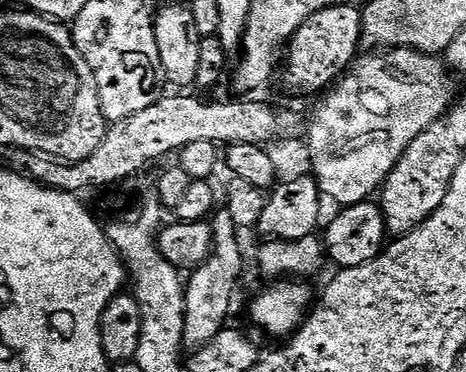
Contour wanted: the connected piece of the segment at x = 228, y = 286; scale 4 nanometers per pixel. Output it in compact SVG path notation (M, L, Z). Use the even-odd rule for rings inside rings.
M228 212L219 214L215 215L212 222L212 254L201 266L191 271L192 279L188 278L186 282L184 337L188 340L197 338L196 342L200 344L211 341L229 325L228 313L232 310L232 297L244 274L244 254L236 239L238 227Z

